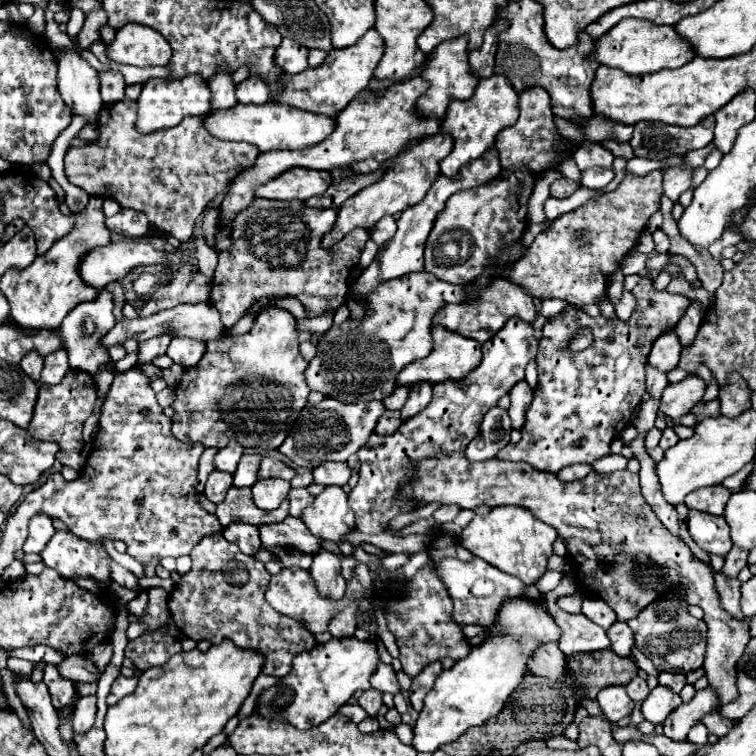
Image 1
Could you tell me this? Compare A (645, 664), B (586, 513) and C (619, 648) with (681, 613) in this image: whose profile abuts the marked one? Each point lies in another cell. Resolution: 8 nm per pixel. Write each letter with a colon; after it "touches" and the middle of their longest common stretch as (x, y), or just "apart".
A: touches (646, 657)
B: touches (660, 596)
C: touches (632, 632)

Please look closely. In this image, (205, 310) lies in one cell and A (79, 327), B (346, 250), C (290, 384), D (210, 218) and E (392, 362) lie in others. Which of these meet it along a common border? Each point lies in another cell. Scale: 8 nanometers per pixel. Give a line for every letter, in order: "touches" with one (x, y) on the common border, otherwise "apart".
A: touches (104, 335)
B: touches (218, 313)
C: touches (214, 339)
D: apart
E: apart

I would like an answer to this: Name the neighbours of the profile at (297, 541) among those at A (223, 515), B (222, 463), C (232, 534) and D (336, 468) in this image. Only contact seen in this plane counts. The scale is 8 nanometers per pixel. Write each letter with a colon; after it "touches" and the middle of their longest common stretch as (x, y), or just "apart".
A: touches (273, 522)
B: apart
C: touches (259, 535)
D: apart

